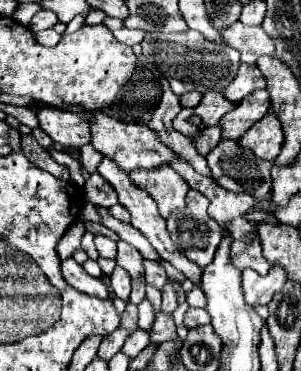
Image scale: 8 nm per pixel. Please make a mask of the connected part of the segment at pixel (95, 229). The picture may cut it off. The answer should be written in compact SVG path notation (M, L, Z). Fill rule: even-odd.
M84 221L84 227L86 227L86 231L90 231L90 233L102 233L102 235L106 235L106 237L110 237L110 239L114 239L114 241L120 241L120 237L114 233L114 231L110 231L110 229L106 229L102 223L88 223L88 221Z

